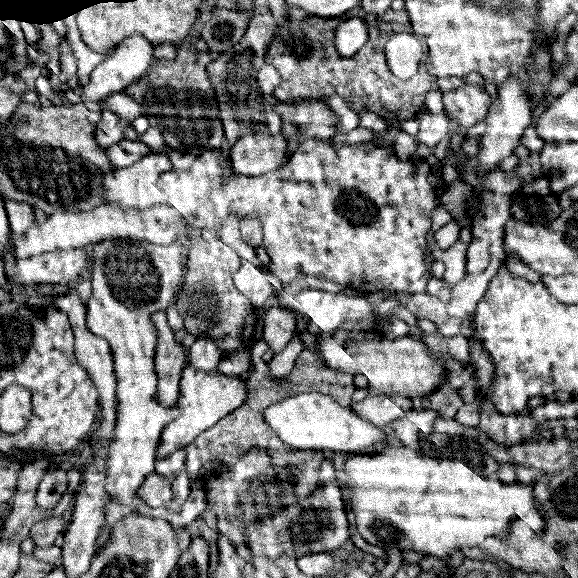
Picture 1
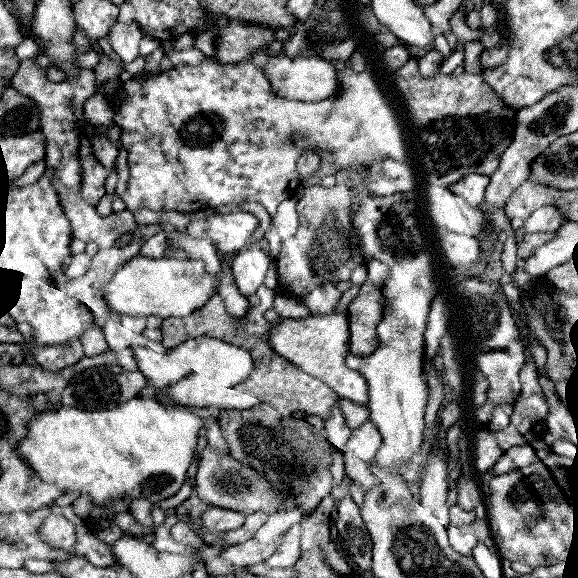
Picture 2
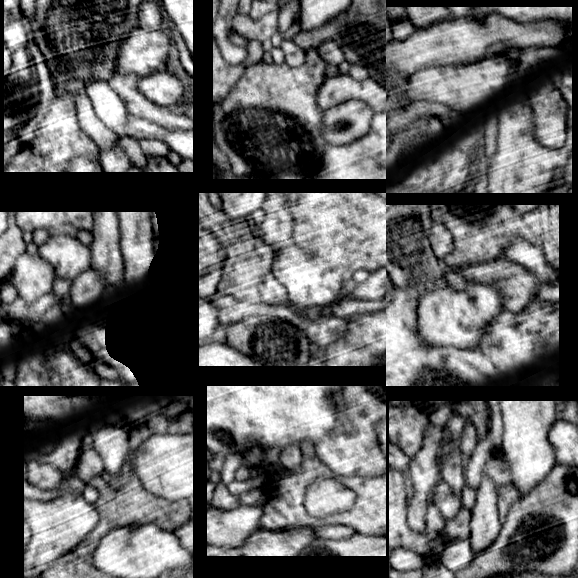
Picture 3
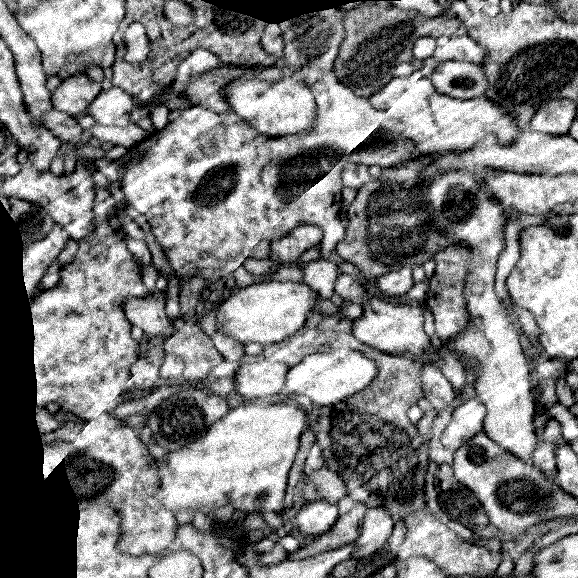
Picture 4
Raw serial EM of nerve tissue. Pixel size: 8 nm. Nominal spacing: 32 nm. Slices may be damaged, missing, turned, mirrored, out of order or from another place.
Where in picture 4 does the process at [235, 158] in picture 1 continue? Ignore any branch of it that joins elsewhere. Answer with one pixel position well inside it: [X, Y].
[284, 108]

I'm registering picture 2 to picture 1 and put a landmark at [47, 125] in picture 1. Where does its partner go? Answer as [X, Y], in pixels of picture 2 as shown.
[449, 97]

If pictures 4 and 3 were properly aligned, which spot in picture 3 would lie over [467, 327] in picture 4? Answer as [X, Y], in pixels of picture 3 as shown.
[534, 145]

